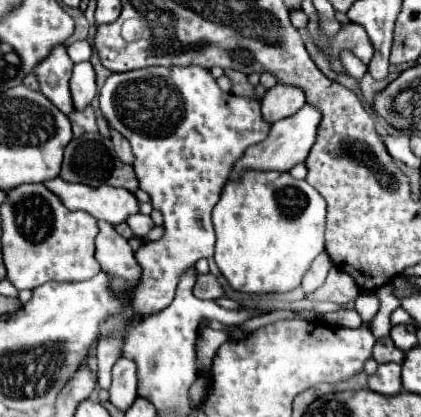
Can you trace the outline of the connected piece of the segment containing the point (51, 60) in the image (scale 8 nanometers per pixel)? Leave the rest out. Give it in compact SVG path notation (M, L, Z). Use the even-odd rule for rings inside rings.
M62 44L62 46L54 46L54 50L50 50L50 54L42 62L38 62L38 66L34 66L32 70L38 78L40 92L66 114L74 110L70 88L68 88L72 66L74 64L66 54L66 46Z

